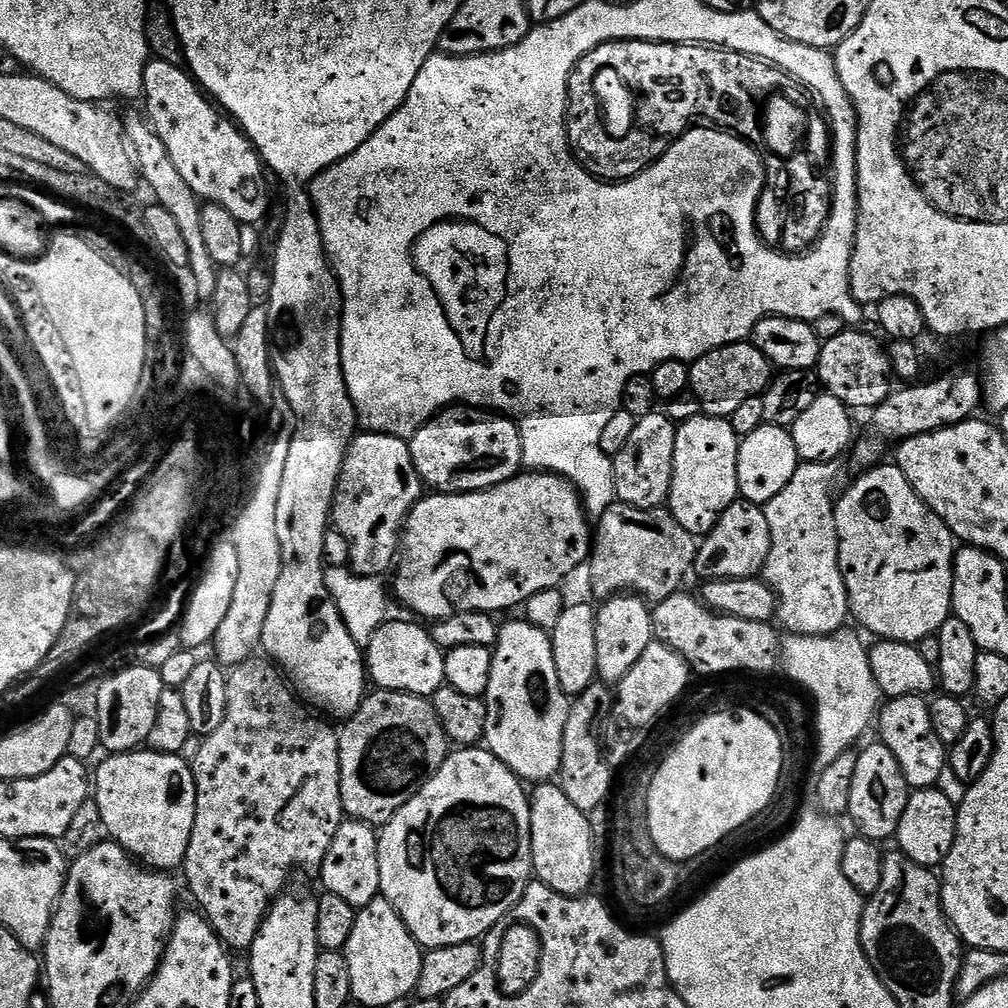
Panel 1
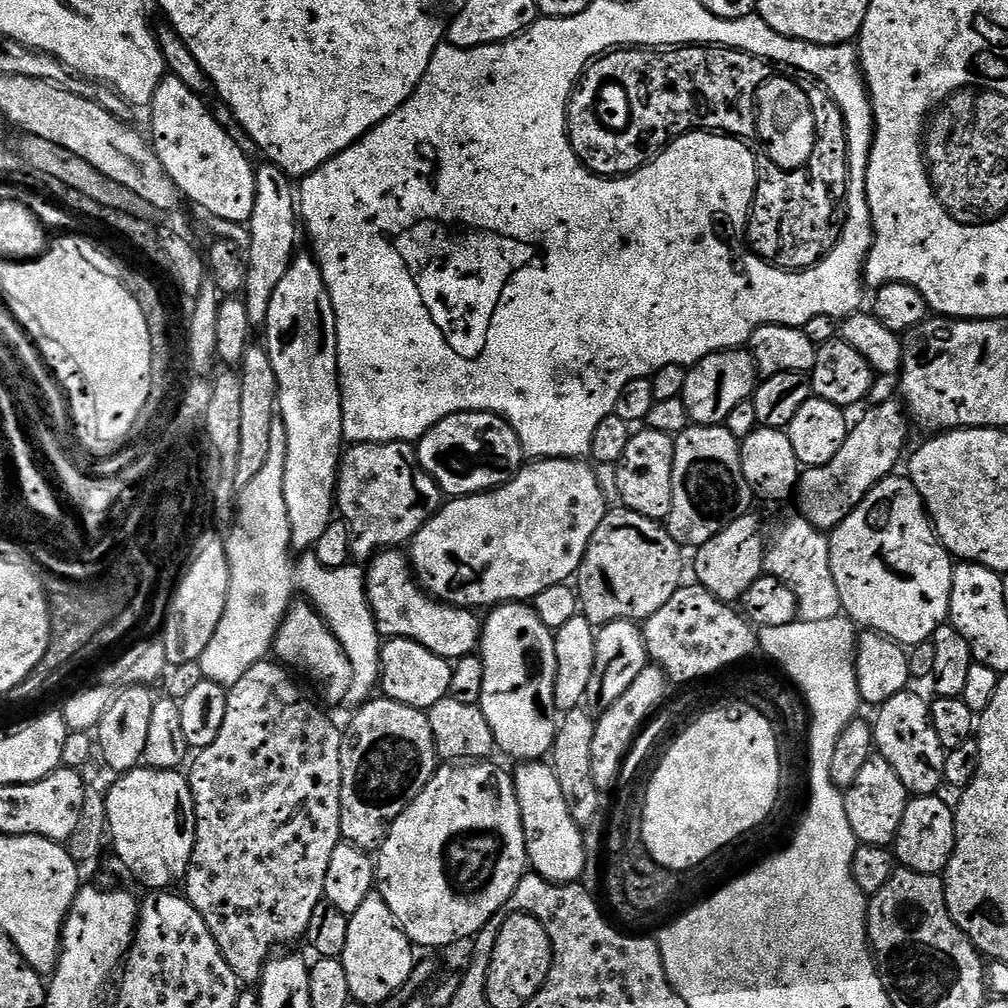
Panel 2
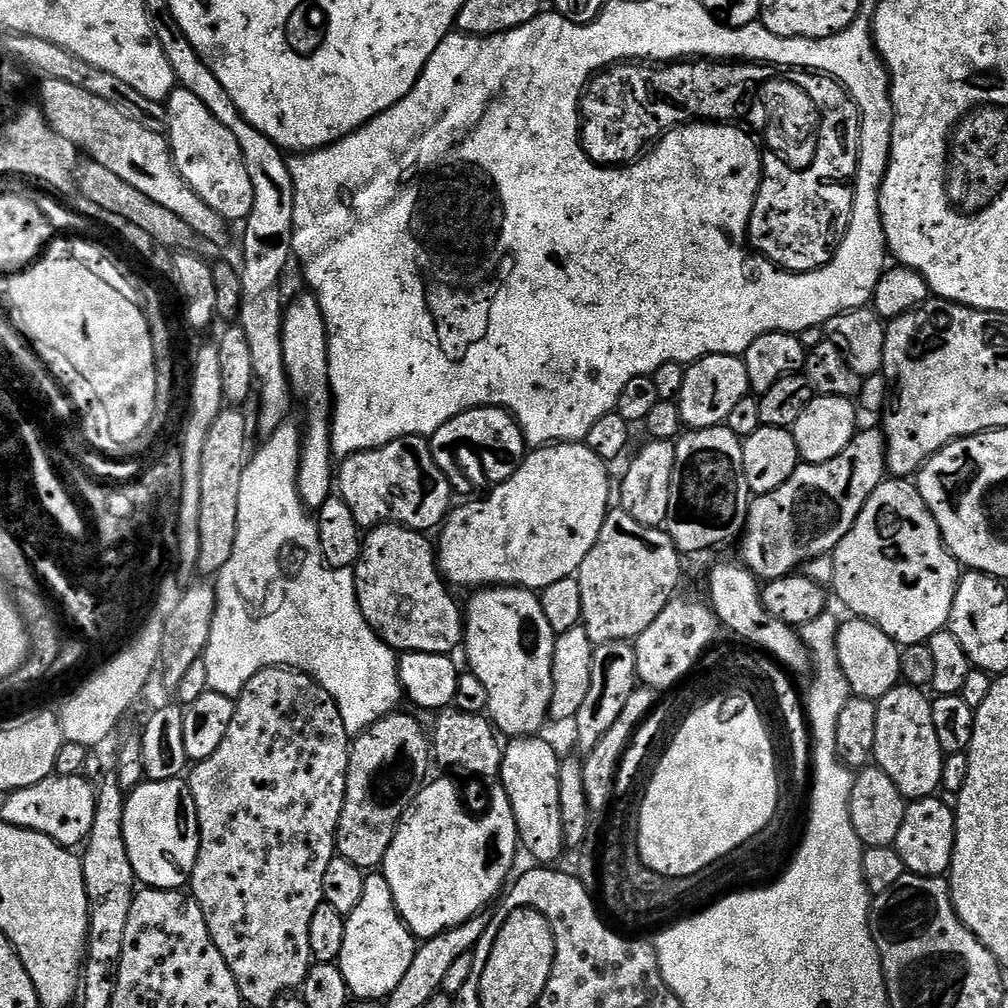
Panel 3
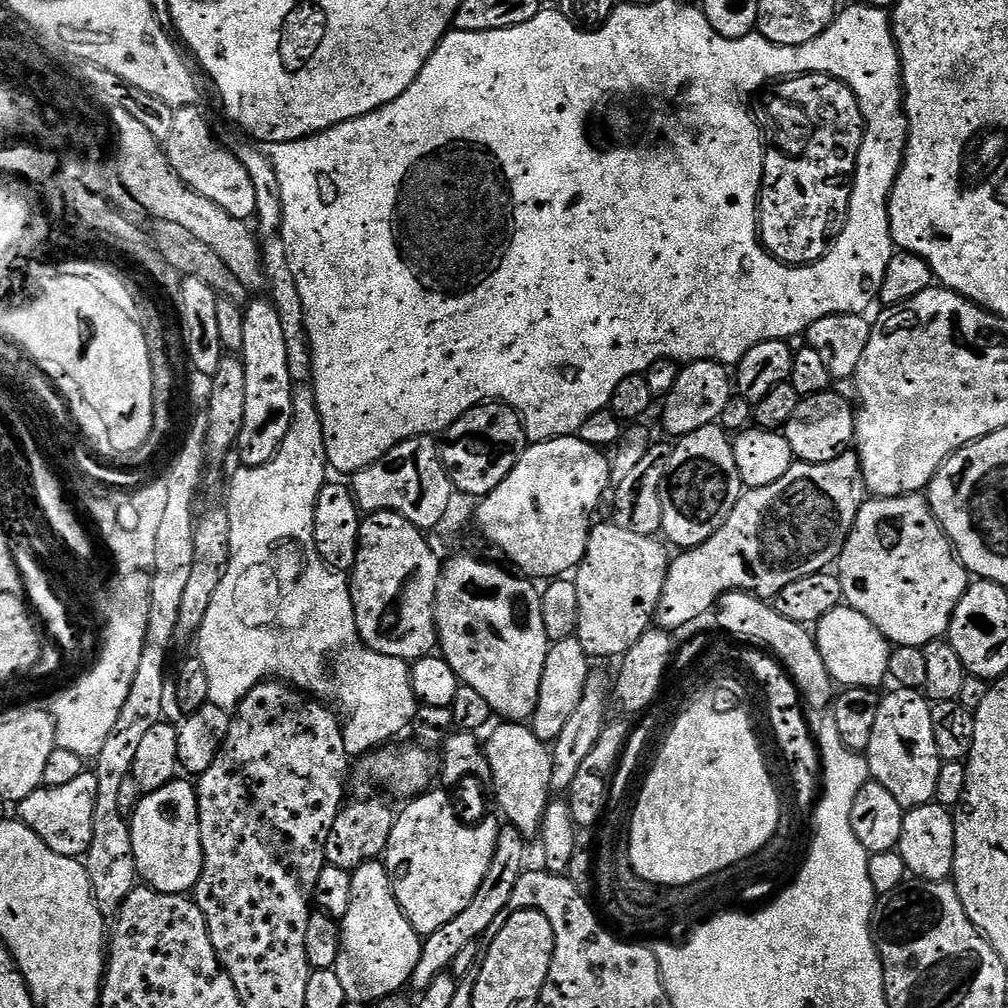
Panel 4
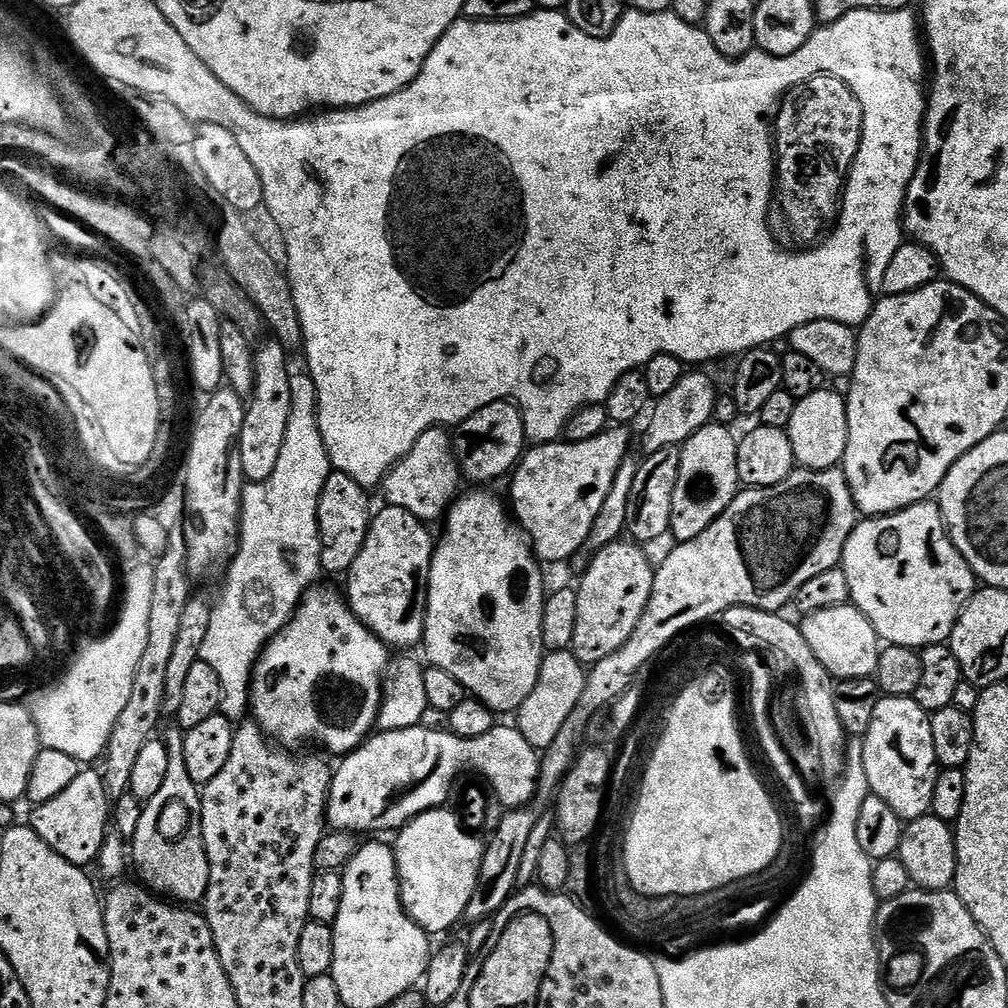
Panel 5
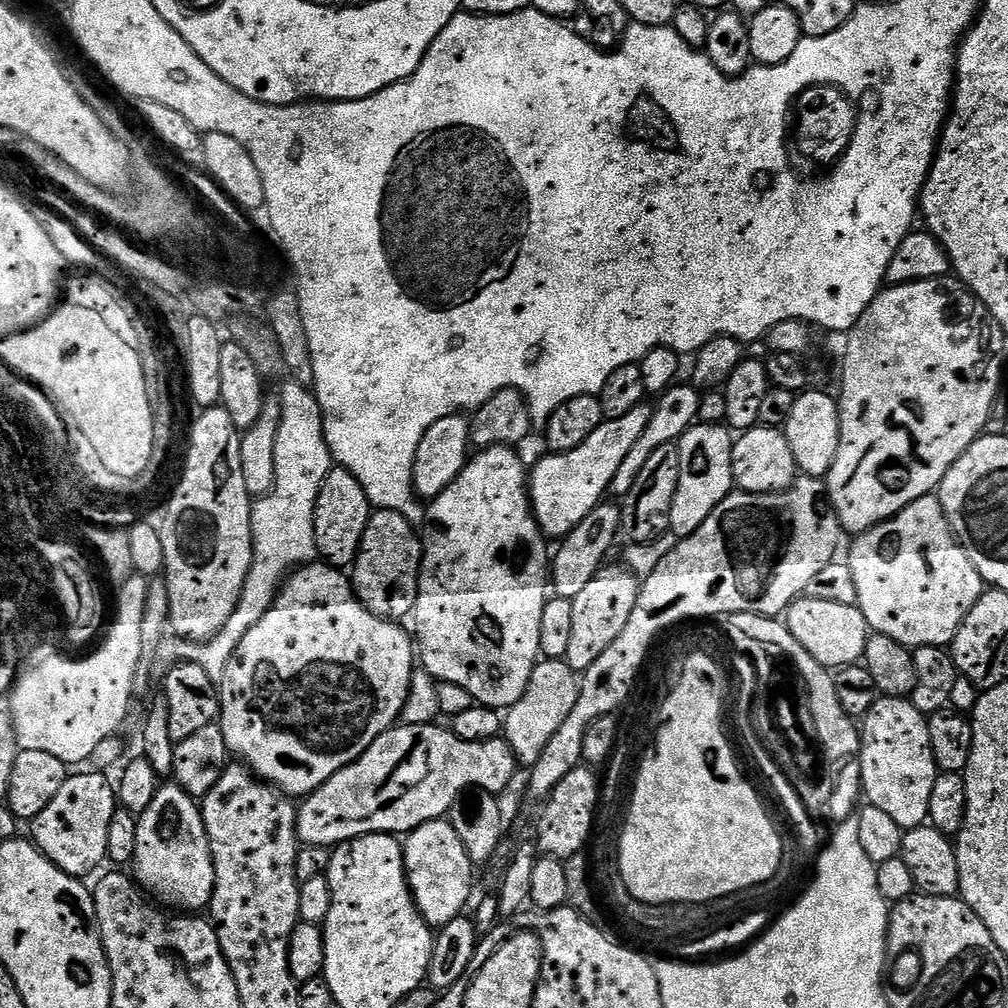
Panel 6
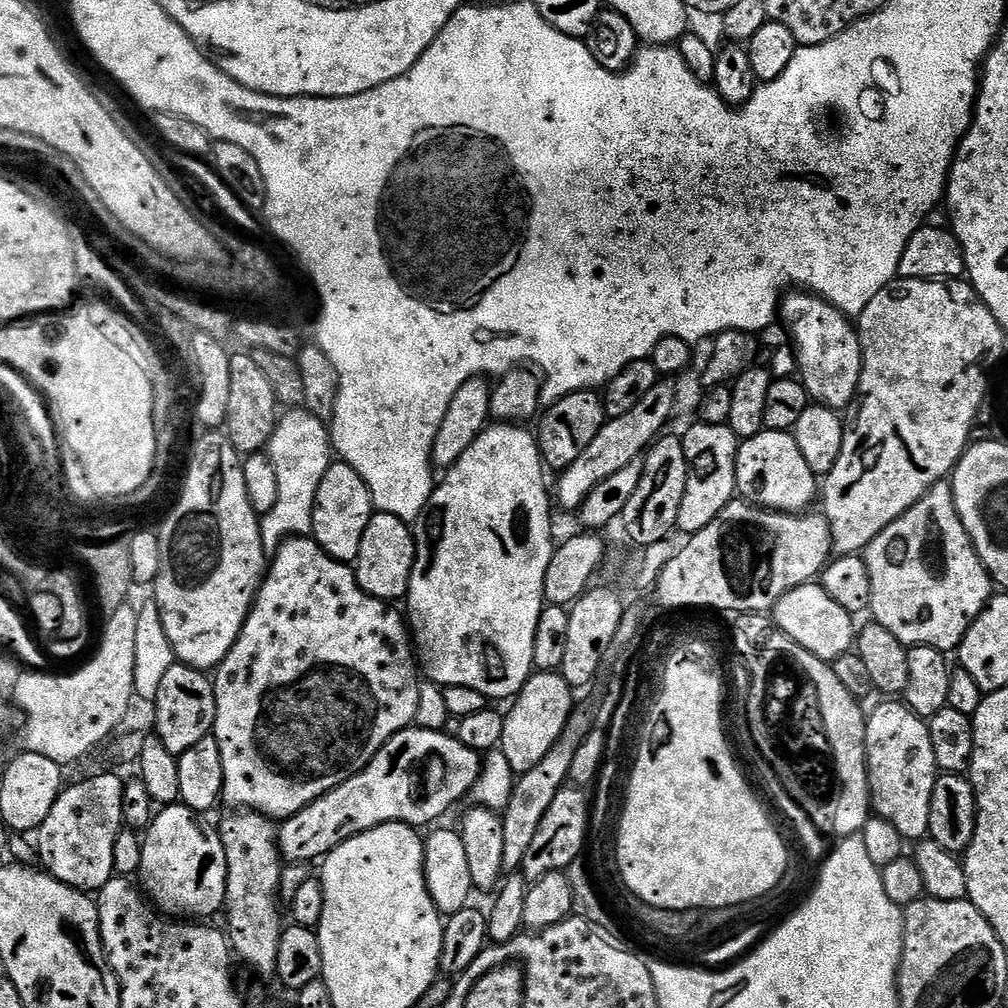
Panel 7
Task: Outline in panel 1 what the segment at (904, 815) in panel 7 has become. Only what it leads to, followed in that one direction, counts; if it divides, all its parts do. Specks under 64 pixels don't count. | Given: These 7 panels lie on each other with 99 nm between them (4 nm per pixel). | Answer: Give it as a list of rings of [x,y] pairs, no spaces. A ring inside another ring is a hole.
[[[898,696],[889,699],[878,712],[879,743],[885,744],[890,754],[898,758],[898,766],[912,790],[937,787],[939,774],[946,766],[946,746],[934,734],[928,706],[924,696]]]

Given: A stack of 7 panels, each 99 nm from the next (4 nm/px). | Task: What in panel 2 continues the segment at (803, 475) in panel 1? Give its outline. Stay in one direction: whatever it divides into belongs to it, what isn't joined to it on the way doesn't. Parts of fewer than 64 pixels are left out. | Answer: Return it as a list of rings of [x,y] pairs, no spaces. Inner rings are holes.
[[[796,514],[781,530],[776,542],[769,545],[764,557],[765,573],[778,577],[795,590],[801,619],[822,621],[841,615],[843,608],[830,568],[829,537],[808,519]]]

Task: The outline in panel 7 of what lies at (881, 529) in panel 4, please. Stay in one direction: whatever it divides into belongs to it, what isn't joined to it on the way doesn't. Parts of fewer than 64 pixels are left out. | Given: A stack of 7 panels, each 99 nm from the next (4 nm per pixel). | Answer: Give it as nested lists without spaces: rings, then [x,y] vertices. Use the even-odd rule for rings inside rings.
[[[951,483],[936,484],[918,503],[903,512],[863,553],[870,574],[871,619],[886,626],[894,638],[906,646],[936,648],[945,654],[955,653],[966,630],[982,614],[988,599],[994,594],[994,581],[978,558],[954,506]]]

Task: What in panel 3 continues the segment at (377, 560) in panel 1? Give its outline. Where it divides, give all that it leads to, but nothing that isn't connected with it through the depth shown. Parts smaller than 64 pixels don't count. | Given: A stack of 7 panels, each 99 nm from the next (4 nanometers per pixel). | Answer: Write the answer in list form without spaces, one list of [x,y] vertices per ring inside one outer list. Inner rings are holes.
[[[407,436],[381,448],[371,448],[343,457],[338,468],[338,495],[350,506],[361,529],[381,522],[401,524],[415,532],[431,533],[443,525],[454,499],[444,471],[434,462],[429,441],[423,436]]]

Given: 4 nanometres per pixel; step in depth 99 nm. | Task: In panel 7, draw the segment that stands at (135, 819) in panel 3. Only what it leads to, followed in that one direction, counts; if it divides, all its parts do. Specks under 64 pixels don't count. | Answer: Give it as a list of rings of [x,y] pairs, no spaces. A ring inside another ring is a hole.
[[[169,804],[153,815],[152,823],[142,836],[142,866],[138,880],[147,899],[168,918],[208,918],[204,916],[212,916],[216,911],[219,913],[224,906],[228,877],[226,854],[219,835],[208,836],[207,830],[196,820],[199,820],[197,813],[184,804]]]

